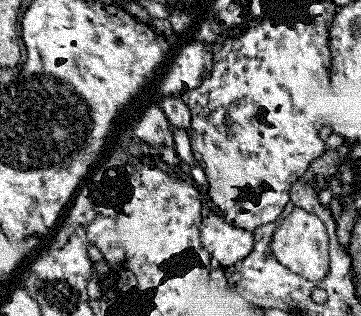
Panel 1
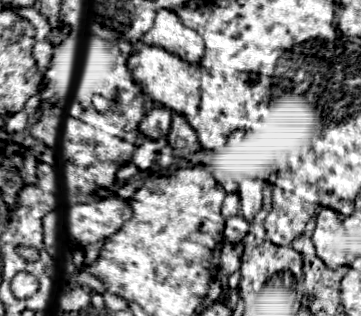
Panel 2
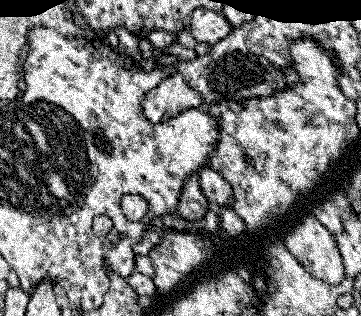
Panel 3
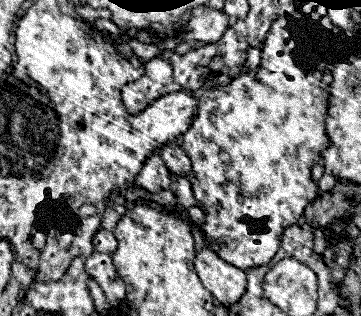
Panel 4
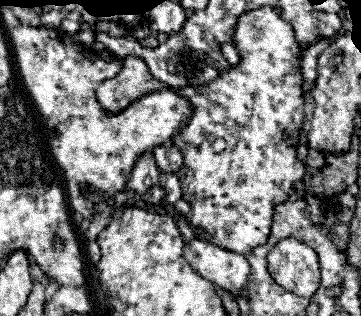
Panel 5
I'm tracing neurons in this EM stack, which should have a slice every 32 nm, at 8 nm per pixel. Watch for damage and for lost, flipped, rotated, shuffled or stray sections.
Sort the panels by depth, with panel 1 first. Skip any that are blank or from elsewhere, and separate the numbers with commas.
1, 4, 5, 2, 3

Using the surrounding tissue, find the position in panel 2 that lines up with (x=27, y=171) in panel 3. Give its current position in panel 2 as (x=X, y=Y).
(x=328, y=94)

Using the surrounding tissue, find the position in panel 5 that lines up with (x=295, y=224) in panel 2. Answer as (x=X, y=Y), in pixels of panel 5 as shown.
(x=53, y=267)

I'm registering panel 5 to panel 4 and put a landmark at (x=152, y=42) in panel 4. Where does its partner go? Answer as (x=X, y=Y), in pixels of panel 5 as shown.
(x=122, y=34)

